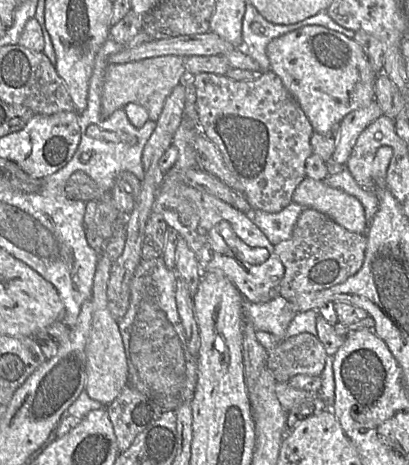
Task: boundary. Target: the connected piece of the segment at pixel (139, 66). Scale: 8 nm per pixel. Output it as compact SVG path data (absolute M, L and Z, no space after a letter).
M176 55L159 56L124 64L109 64L104 75L101 96L101 114L108 118L117 109L123 109L128 103L143 106L150 121L157 121L166 98L172 90L186 78L184 57Z

